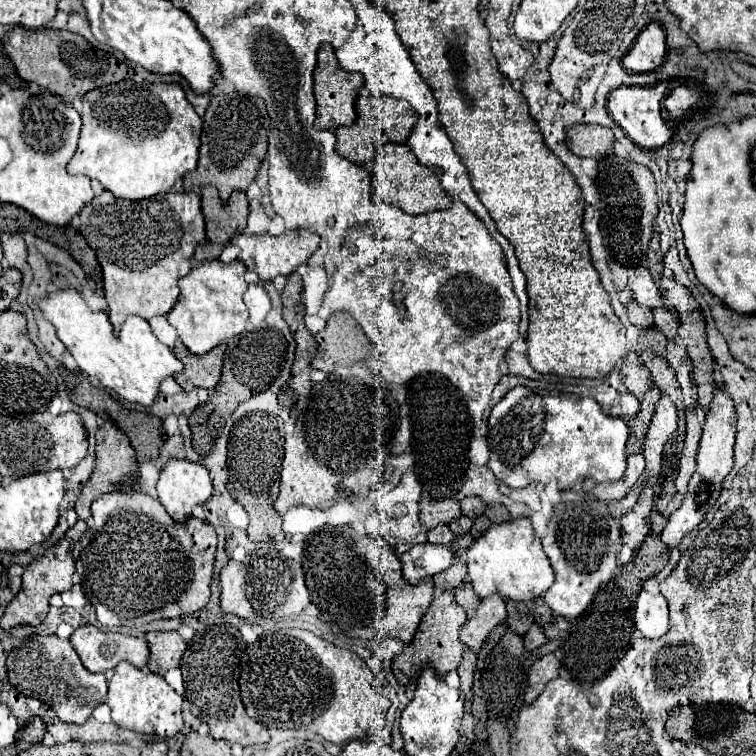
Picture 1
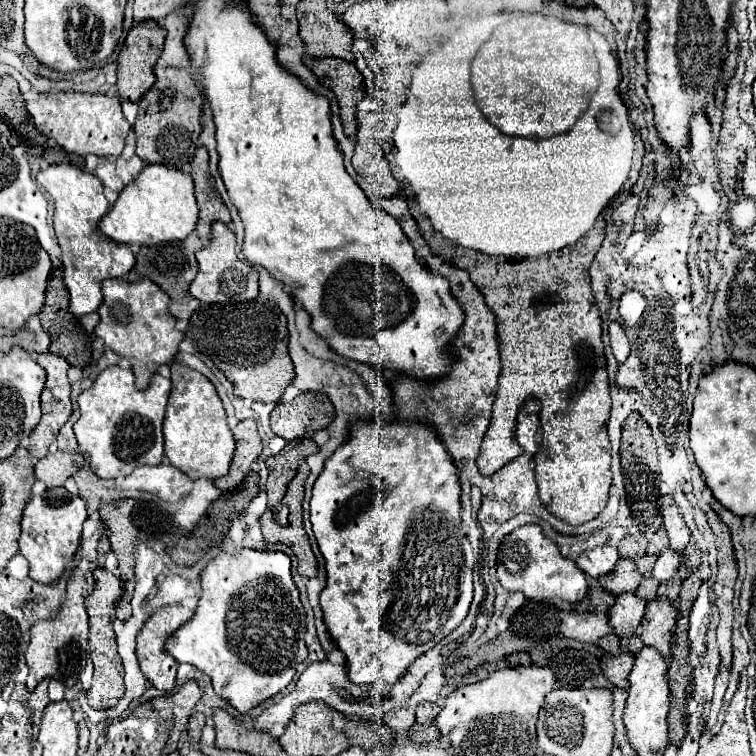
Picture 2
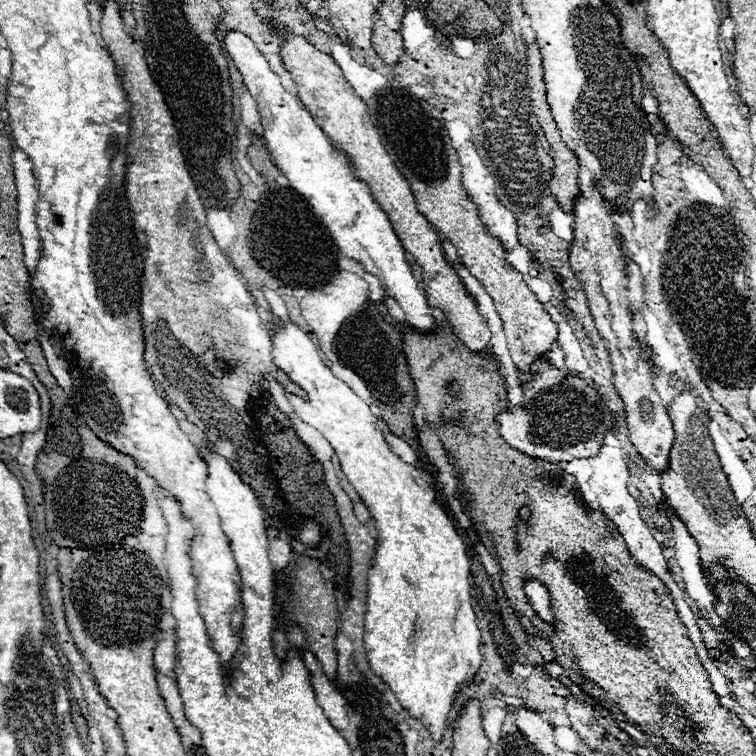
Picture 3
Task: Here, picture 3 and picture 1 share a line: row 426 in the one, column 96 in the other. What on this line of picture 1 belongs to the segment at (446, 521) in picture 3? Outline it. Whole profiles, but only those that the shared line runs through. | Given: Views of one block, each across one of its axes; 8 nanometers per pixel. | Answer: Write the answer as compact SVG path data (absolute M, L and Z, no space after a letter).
M74 288L38 298L36 304L54 324L60 342L70 350L80 368L88 372L88 376L98 378L104 388L114 390L128 402L142 404L146 408L152 406L160 394L160 382L182 370L182 362L152 334L150 324L140 316L130 316L120 330L120 338L116 338L108 316L104 312L92 312L82 294Z

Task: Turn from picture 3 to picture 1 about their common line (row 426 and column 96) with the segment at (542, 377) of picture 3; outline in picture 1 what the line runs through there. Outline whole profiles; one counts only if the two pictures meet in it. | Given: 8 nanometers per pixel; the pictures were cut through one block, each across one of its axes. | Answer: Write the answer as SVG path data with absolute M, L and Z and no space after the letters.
M114 492L92 502L92 522L80 538L80 556L76 572L88 602L96 608L100 624L108 628L142 626L152 620L178 618L204 608L210 600L210 582L214 572L216 532L208 522L190 516L186 524L174 522L164 506L142 492Z

